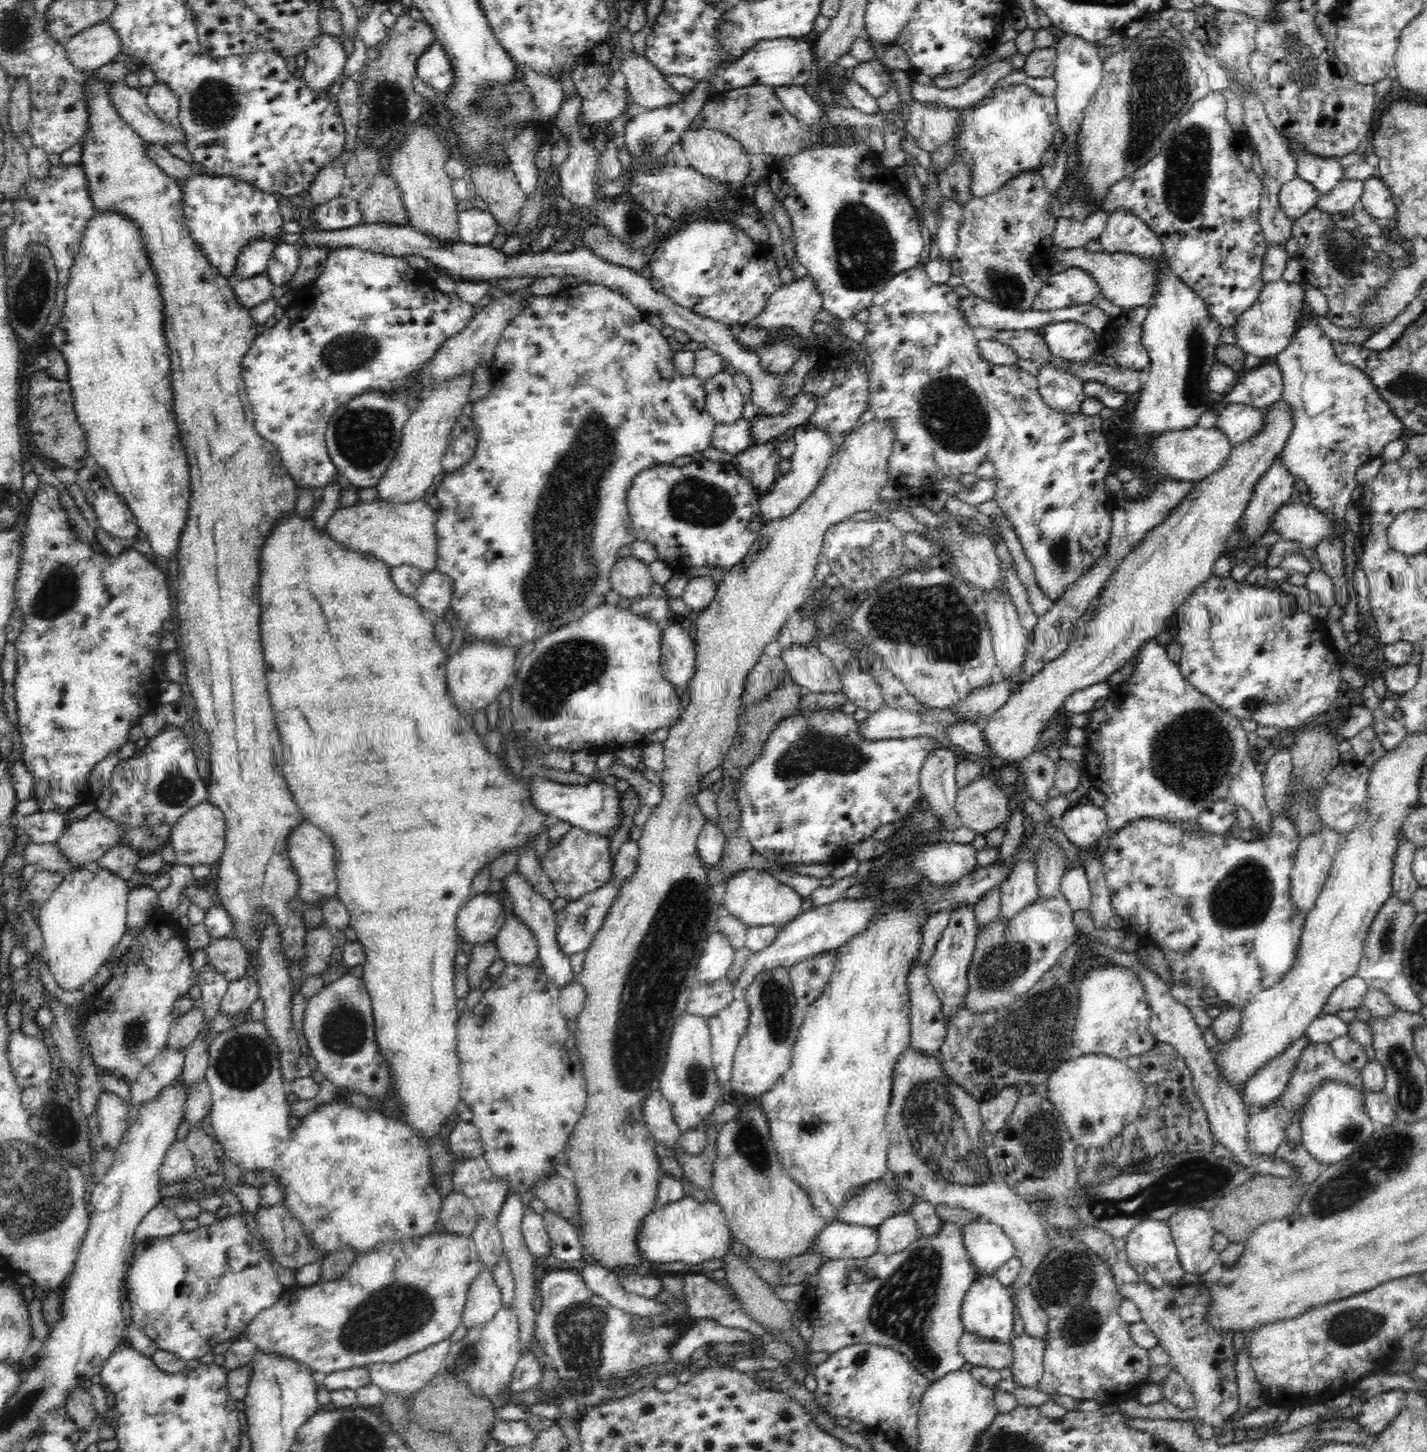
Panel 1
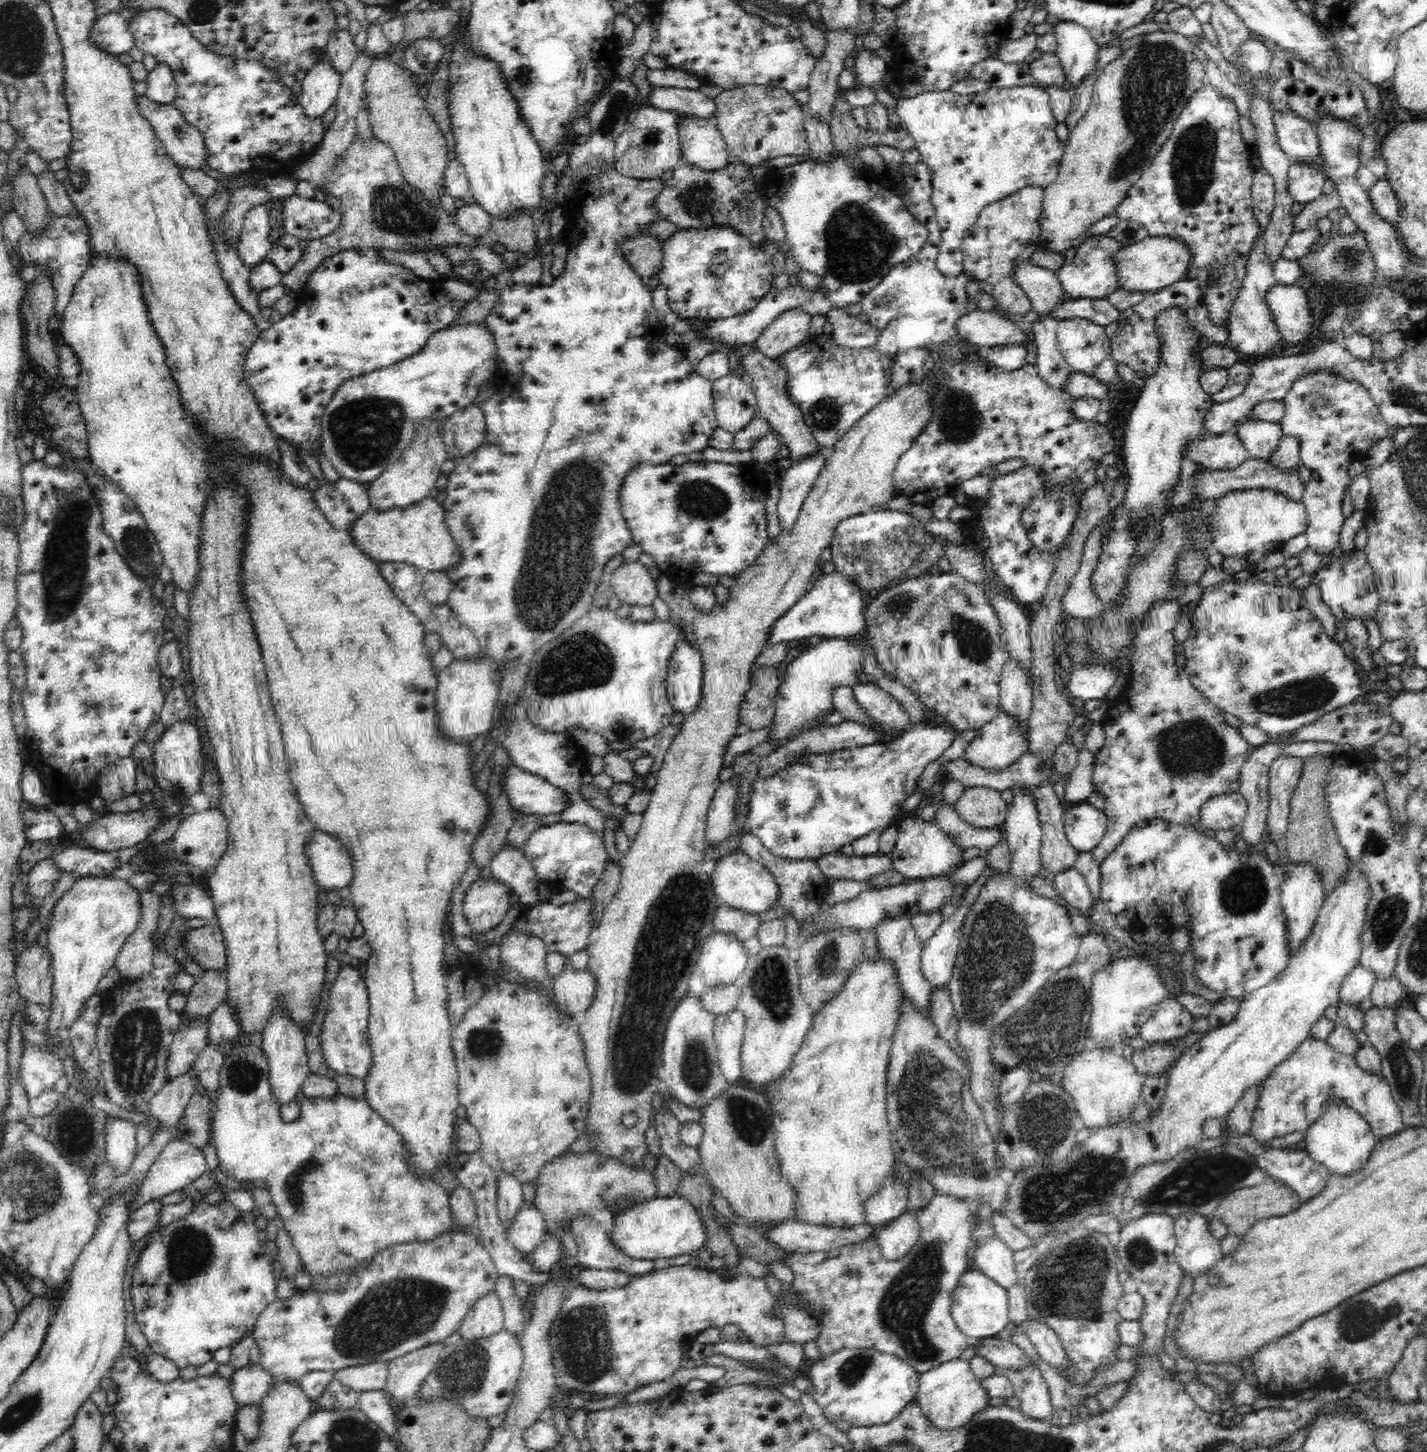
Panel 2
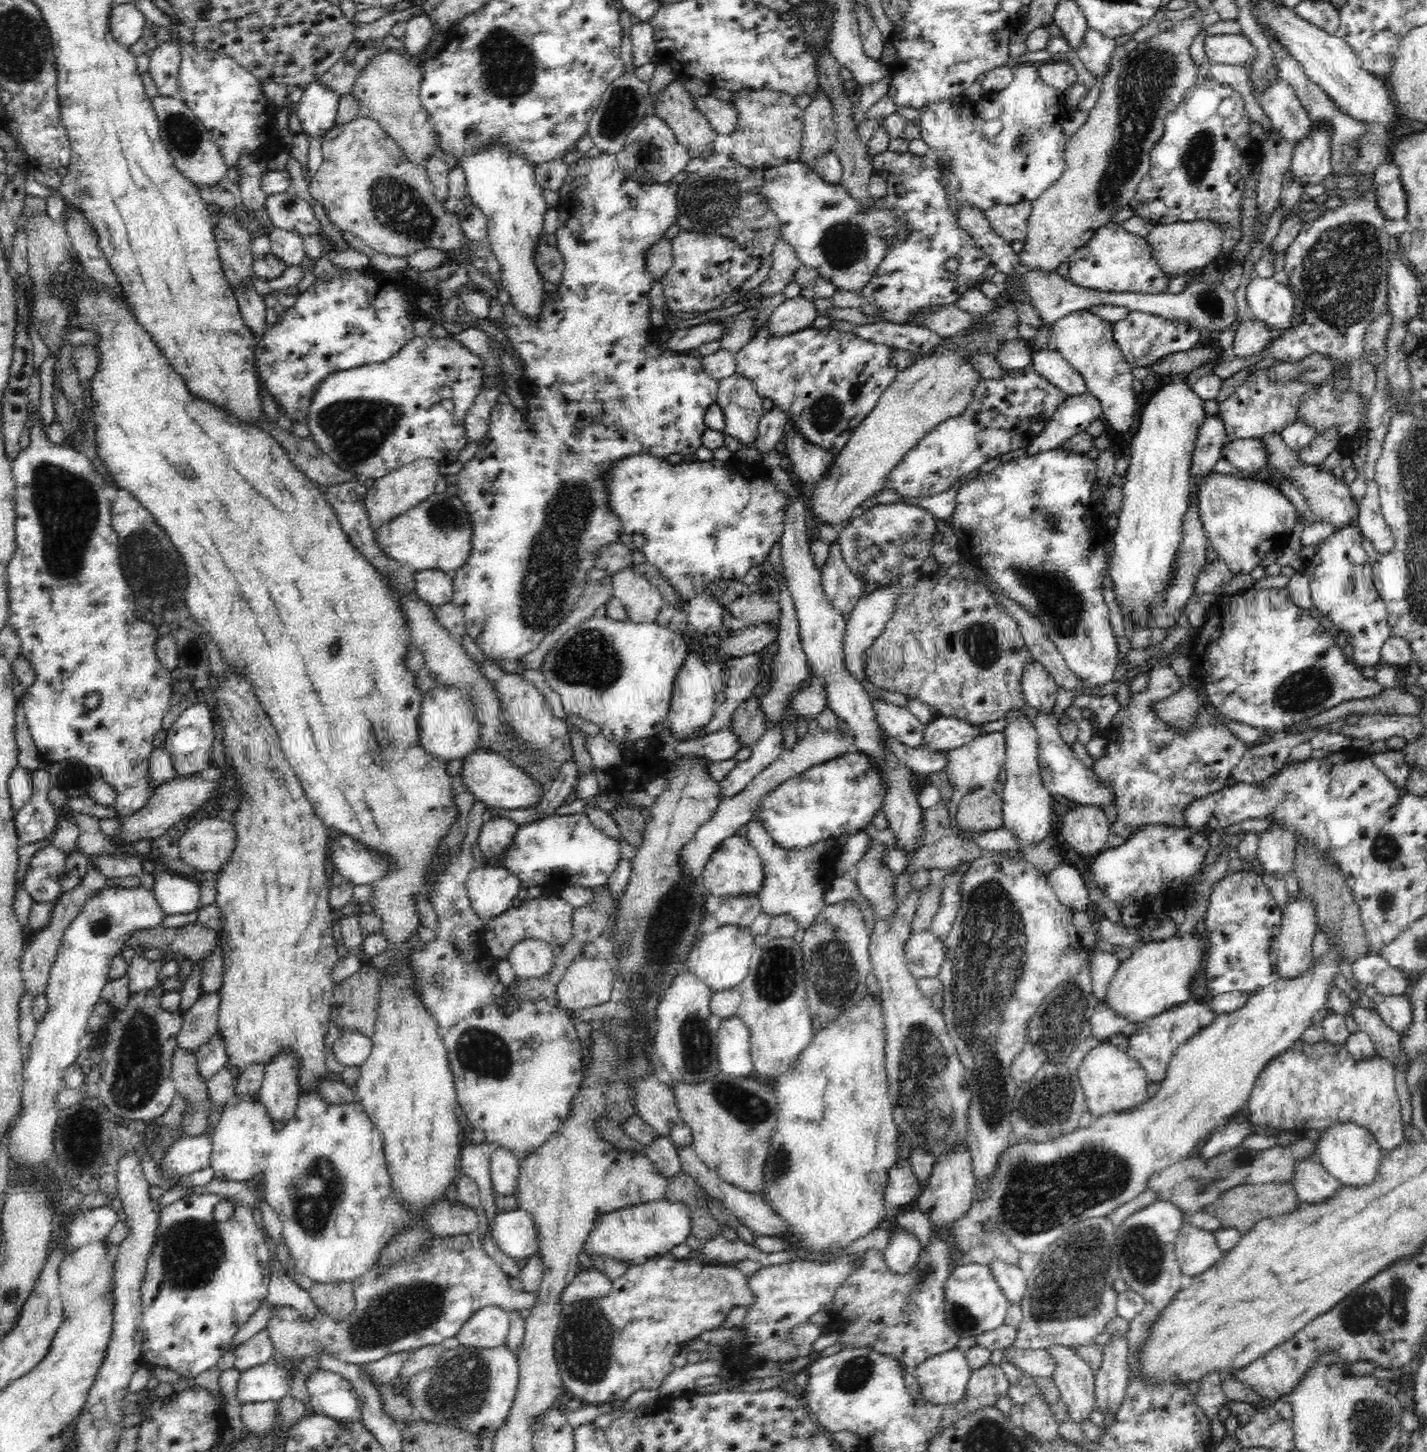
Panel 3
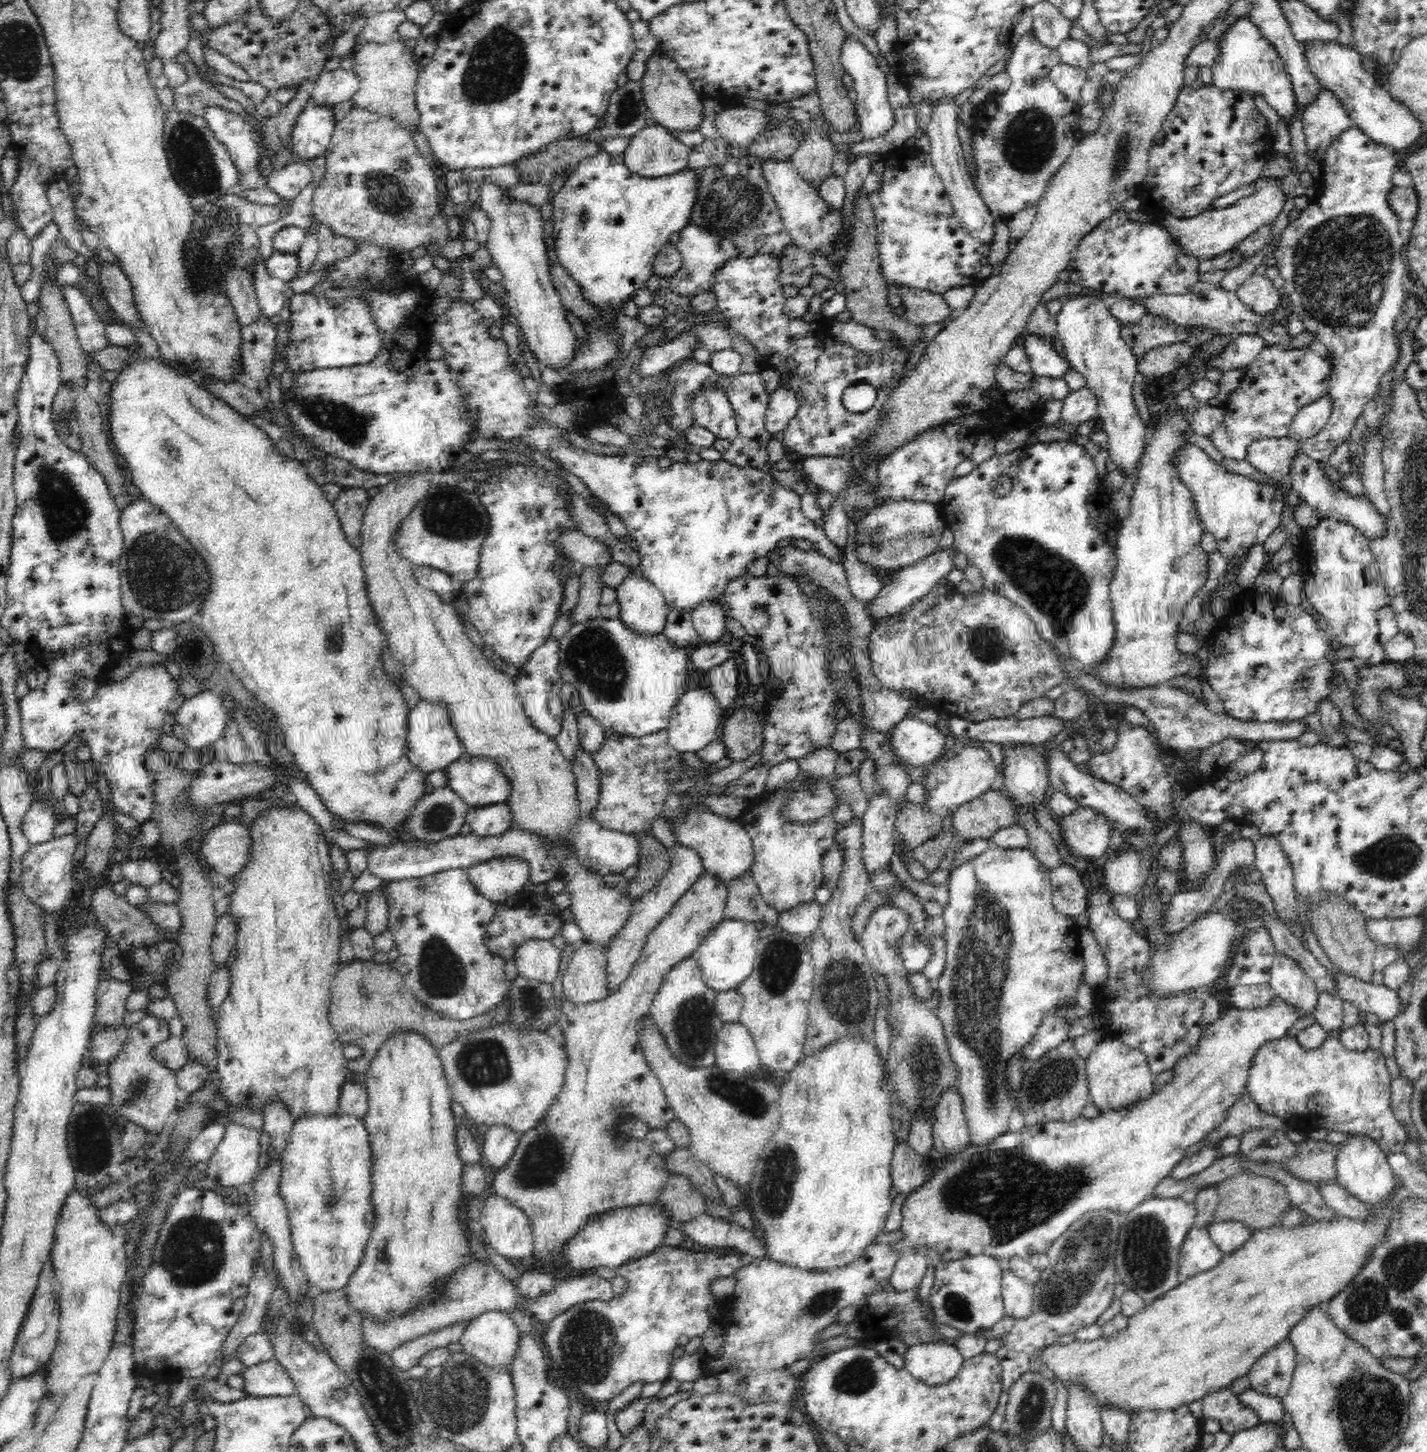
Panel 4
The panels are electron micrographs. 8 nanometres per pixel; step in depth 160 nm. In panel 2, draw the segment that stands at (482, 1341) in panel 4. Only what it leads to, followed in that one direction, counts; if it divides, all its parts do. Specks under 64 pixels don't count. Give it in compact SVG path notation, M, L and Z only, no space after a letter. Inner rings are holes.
M490 1292L470 1307L457 1332L466 1340L486 1338L500 1332L504 1320L499 1296L496 1292Z

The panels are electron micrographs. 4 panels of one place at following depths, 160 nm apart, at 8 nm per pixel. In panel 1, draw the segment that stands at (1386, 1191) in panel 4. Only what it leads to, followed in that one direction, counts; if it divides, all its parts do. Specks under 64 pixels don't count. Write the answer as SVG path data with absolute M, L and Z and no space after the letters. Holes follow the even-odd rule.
M1327 1081L1311 1093L1301 1116L1302 1144L1314 1160L1336 1164L1354 1154L1374 1133L1375 1122L1366 1113L1364 1095L1350 1085Z

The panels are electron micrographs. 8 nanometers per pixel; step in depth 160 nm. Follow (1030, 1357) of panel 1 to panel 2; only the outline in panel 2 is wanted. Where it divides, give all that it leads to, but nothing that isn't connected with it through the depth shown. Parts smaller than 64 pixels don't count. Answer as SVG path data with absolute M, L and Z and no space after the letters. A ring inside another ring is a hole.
M1030 1362L1022 1369L1006 1370L1005 1375L1013 1384L1013 1391L1021 1402L1019 1409L1023 1415L1034 1420L1051 1422L1055 1407L1050 1402L1050 1391L1040 1369Z

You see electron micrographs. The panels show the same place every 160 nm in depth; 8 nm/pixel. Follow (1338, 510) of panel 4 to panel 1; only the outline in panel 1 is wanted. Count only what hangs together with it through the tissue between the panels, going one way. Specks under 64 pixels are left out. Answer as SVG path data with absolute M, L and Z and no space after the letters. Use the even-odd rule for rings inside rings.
M1226 404L1218 410L1215 426L1233 445L1240 444L1254 438L1264 428L1264 410L1246 404Z

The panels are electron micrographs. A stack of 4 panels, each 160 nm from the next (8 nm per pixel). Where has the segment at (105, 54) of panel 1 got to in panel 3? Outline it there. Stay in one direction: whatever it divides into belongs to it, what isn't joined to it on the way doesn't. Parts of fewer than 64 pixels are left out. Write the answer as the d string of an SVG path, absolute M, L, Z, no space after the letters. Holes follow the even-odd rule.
M135 3L114 4L110 12L110 34L114 40L130 47L142 38L144 30L144 14Z

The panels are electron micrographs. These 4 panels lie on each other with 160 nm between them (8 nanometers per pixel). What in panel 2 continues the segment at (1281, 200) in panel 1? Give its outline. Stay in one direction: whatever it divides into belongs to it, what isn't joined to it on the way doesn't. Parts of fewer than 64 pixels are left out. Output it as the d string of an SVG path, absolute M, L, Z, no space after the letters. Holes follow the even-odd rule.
M1294 163L1289 169L1288 189L1294 202L1308 204L1322 195L1327 174L1318 163Z

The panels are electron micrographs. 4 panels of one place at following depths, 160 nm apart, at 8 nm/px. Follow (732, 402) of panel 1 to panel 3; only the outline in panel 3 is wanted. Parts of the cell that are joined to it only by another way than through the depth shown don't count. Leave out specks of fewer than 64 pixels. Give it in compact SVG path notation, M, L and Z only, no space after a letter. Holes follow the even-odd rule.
M738 373L723 378L715 401L724 411L724 433L741 440L742 448L754 447L764 406L752 380Z

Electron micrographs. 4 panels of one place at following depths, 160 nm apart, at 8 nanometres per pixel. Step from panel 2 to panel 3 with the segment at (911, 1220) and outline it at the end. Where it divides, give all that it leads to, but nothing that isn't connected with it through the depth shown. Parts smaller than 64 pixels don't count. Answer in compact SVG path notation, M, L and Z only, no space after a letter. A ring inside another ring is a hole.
M897 1226L890 1234L890 1244L884 1248L885 1263L892 1272L906 1274L916 1266L920 1252L922 1246L916 1236Z

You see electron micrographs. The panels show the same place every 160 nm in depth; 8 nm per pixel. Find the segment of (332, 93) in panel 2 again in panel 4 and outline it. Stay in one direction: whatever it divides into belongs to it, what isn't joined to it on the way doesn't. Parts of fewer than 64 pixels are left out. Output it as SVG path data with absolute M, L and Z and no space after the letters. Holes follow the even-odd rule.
M310 98L291 133L294 155L304 161L323 156L329 148L335 125L333 107L317 106Z

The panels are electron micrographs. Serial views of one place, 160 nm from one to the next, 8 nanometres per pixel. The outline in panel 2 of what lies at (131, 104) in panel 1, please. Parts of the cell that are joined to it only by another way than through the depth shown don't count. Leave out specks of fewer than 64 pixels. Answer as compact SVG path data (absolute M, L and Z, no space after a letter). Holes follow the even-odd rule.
M145 95L137 96L139 113L152 126L156 137L163 142L163 148L168 156L177 164L179 169L192 169L202 171L206 164L207 149L205 139L199 128L189 124L174 103L157 104Z

